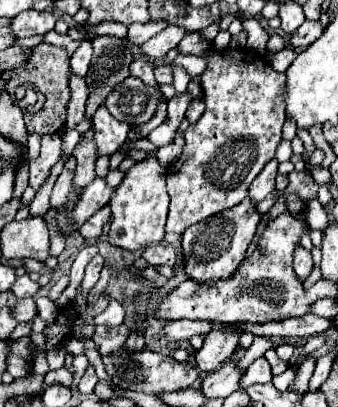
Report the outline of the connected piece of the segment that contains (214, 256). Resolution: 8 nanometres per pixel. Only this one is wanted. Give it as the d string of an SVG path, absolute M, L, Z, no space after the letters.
M246 198L238 206L190 226L182 236L186 274L192 280L202 280L202 282L214 280L214 278L226 278L234 274L234 270L240 266L240 262L246 256L246 250L256 234L260 220L262 220L262 214L258 214L256 202Z

